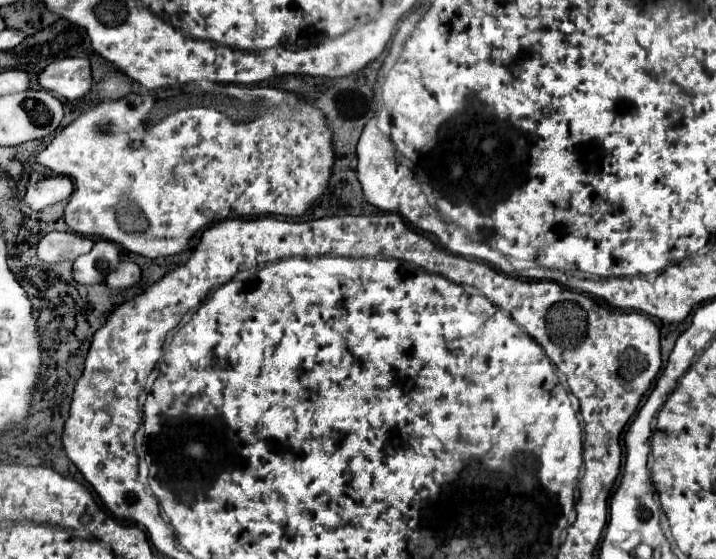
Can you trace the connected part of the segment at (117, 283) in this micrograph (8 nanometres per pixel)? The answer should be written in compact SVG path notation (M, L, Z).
M122 262L118 266L118 272L112 272L106 278L106 284L108 284L108 288L124 290L124 288L134 286L138 280L140 280L140 268L134 262Z

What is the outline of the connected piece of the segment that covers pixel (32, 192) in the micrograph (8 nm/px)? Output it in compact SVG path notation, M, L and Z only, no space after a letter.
M52 176L36 184L30 184L24 200L32 210L40 212L52 204L68 200L70 192L72 192L72 184L70 180L66 180L66 176Z

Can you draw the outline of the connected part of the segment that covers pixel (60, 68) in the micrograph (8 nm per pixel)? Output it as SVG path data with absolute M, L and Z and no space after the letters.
M88 58L54 60L38 74L38 84L66 100L78 100L92 86L90 62Z

